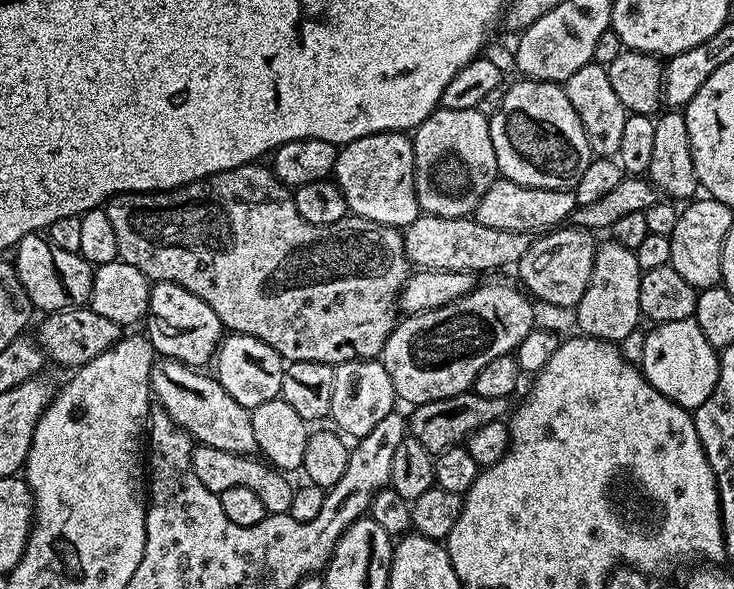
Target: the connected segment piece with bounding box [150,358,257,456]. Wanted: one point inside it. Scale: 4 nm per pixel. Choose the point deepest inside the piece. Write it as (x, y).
(196, 402)

